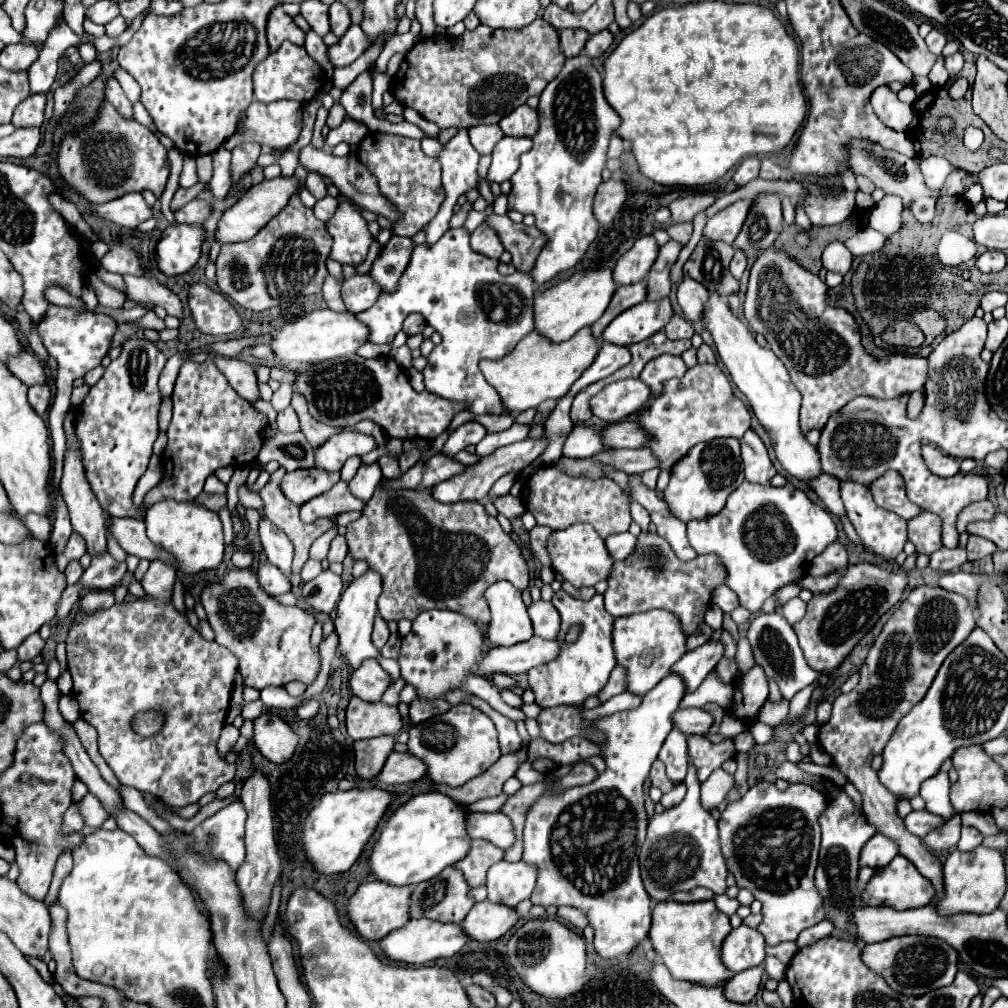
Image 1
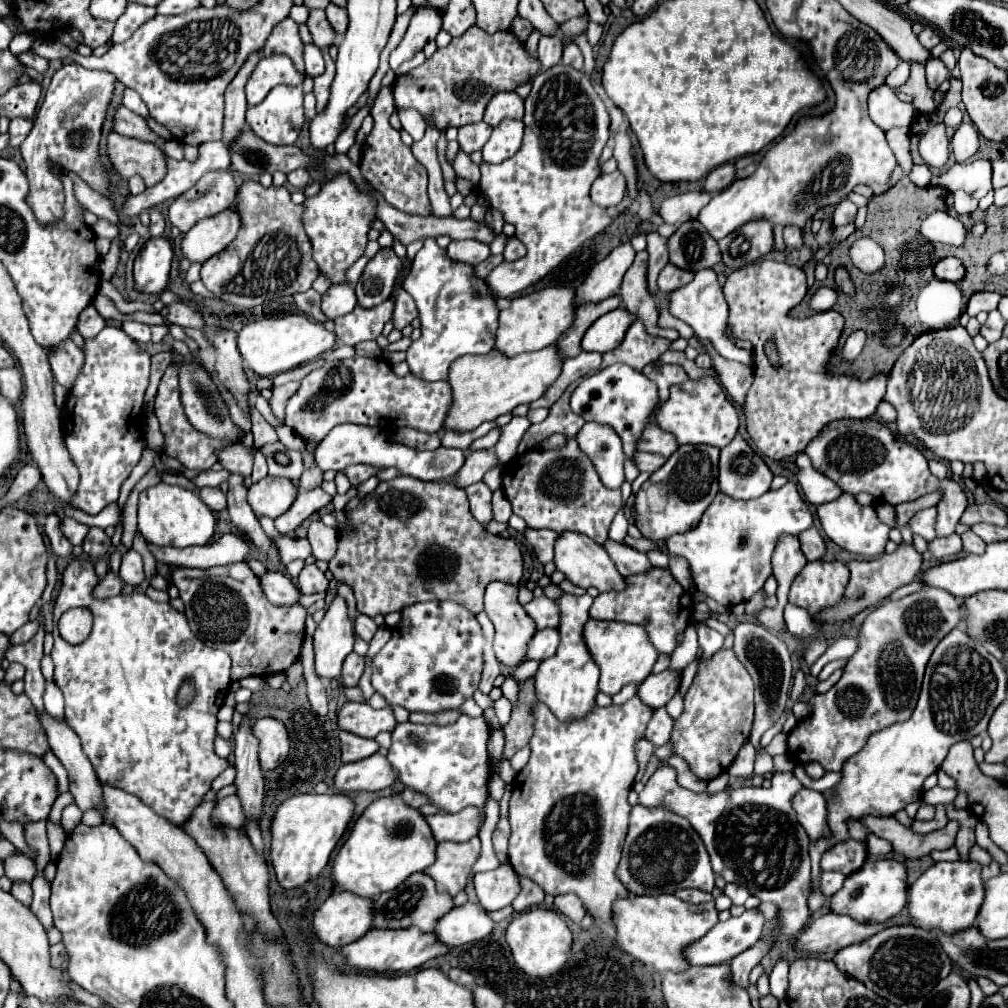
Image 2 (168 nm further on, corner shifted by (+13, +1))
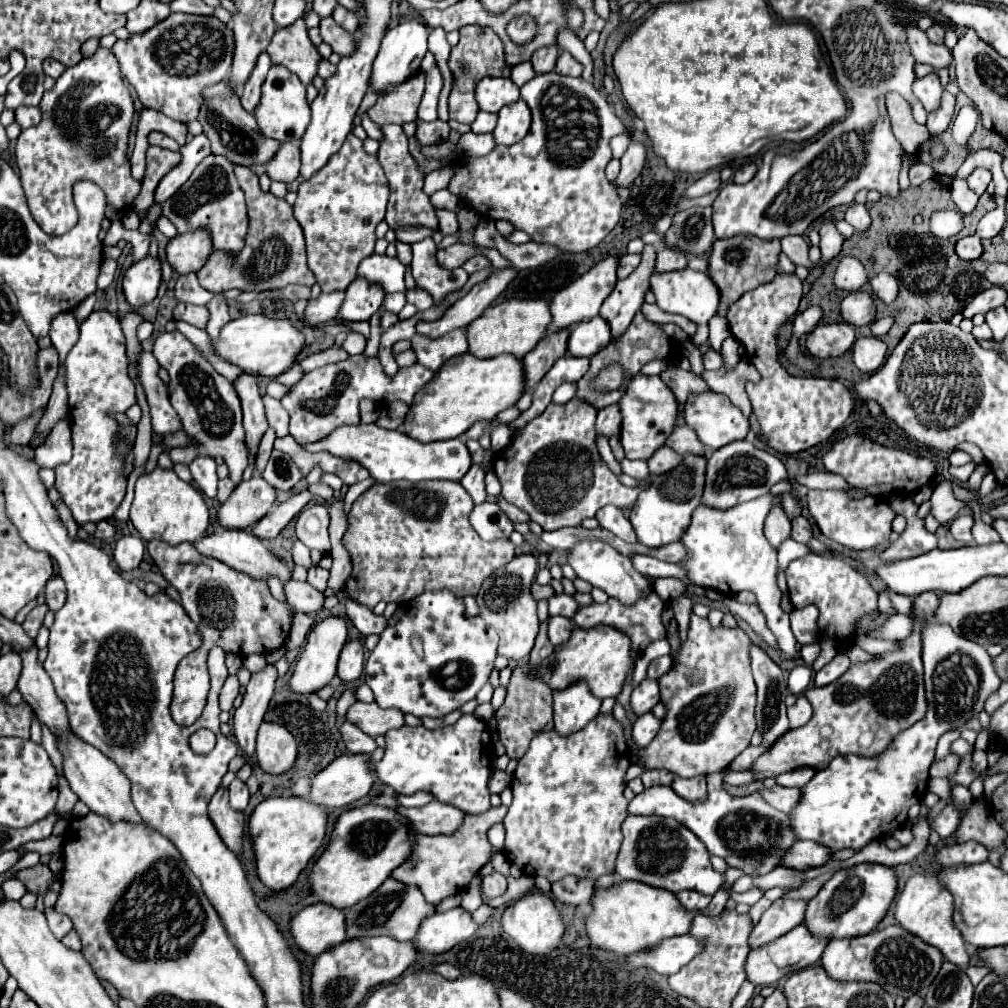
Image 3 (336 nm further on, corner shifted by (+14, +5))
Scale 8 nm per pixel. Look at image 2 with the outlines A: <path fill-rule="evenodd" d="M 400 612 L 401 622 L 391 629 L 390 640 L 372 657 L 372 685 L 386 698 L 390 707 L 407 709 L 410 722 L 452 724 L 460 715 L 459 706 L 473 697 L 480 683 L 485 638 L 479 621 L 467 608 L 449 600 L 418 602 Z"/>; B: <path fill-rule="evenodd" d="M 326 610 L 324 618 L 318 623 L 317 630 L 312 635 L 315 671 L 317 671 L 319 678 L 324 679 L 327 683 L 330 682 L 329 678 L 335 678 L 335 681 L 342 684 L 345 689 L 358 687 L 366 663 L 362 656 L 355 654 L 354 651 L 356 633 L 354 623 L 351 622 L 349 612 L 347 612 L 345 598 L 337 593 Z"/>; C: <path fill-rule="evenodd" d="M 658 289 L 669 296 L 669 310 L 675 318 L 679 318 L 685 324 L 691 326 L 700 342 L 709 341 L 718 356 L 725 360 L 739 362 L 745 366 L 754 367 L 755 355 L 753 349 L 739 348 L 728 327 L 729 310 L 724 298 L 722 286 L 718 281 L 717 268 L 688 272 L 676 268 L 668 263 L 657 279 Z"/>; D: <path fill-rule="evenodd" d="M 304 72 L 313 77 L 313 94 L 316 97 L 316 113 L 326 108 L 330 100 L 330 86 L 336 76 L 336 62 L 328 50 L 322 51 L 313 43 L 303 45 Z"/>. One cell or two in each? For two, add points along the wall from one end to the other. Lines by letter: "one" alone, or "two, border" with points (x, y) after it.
A: two, border (457, 709), (433, 712), (412, 711), (410, 713)
B: two, border (353, 651), (342, 661), (338, 680)
C: two, border (694, 272), (693, 277), (687, 283), (667, 294)
D: two, border (323, 51), (322, 59), (325, 66), (323, 72), (313, 77)

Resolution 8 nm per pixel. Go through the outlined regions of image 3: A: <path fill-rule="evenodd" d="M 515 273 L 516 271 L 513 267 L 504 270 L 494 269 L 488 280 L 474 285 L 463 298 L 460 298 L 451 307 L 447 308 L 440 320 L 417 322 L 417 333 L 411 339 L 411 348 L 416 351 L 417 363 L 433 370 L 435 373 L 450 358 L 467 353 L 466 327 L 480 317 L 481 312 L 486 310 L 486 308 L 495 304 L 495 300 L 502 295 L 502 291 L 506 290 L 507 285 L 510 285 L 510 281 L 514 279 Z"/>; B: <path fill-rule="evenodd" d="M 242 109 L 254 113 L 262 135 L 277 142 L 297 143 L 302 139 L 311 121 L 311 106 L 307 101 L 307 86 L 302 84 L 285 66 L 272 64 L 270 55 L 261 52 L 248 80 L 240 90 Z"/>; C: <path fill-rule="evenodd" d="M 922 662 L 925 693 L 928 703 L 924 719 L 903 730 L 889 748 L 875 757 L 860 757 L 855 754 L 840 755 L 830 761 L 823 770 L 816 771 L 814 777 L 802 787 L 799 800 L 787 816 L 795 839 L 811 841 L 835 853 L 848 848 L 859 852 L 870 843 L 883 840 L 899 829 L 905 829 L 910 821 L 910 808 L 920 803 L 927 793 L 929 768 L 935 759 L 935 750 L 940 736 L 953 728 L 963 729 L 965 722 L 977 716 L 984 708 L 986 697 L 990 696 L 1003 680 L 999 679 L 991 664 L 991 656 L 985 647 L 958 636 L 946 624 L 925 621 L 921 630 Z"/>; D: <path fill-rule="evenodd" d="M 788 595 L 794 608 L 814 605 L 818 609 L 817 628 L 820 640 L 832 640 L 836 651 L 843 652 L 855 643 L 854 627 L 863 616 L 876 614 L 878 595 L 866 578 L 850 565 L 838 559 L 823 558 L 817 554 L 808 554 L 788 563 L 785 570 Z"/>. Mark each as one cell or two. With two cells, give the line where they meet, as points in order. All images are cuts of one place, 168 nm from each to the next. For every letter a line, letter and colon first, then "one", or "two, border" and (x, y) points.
A: two, border (465, 327), (450, 330), (436, 338), (428, 338), (416, 333)
B: two, border (272, 64), (261, 84), (260, 97), (253, 112)
C: one
D: one

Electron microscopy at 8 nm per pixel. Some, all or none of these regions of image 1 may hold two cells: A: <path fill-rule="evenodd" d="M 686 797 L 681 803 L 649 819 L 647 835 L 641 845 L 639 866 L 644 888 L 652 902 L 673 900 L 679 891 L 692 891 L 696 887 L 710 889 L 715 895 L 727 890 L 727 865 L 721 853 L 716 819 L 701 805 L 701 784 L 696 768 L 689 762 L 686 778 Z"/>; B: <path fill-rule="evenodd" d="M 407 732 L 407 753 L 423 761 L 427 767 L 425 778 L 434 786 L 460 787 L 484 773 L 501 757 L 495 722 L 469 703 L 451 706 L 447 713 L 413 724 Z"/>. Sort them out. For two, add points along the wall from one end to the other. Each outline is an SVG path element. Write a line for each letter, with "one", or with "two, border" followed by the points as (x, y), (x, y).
A: one
B: one

